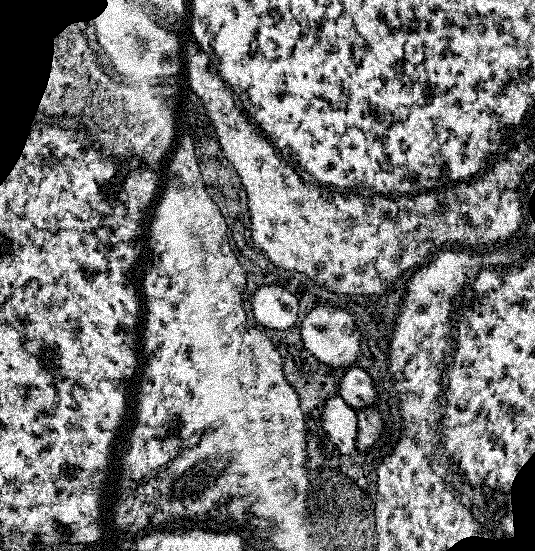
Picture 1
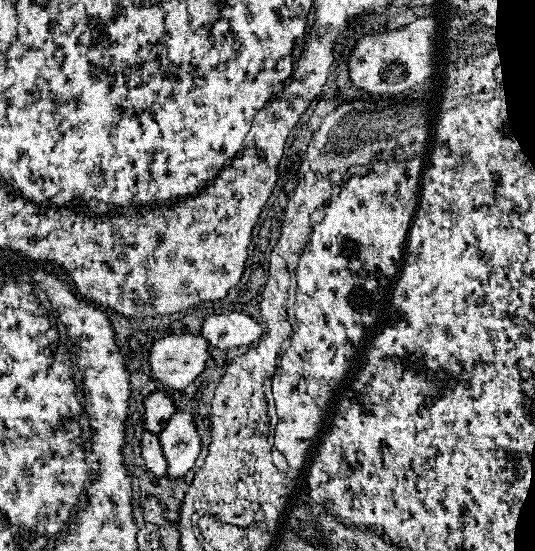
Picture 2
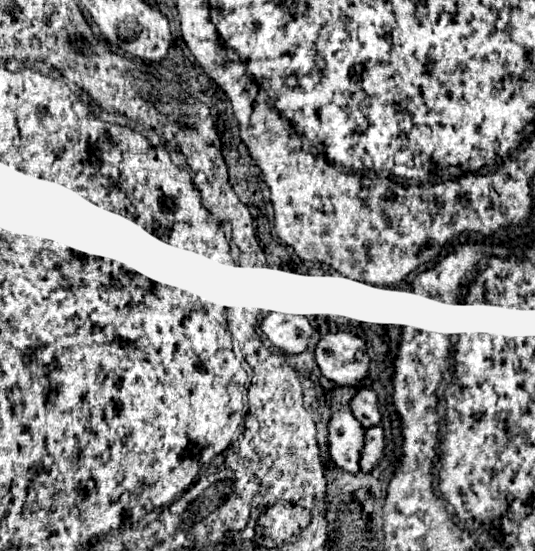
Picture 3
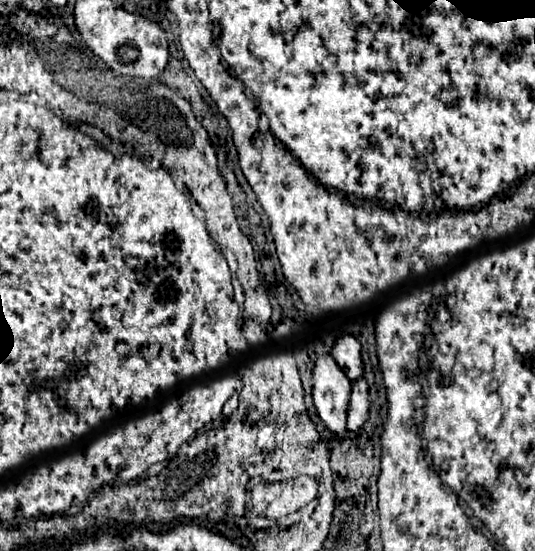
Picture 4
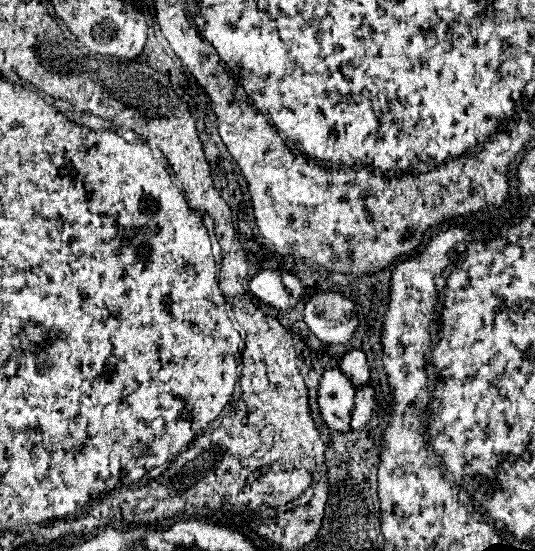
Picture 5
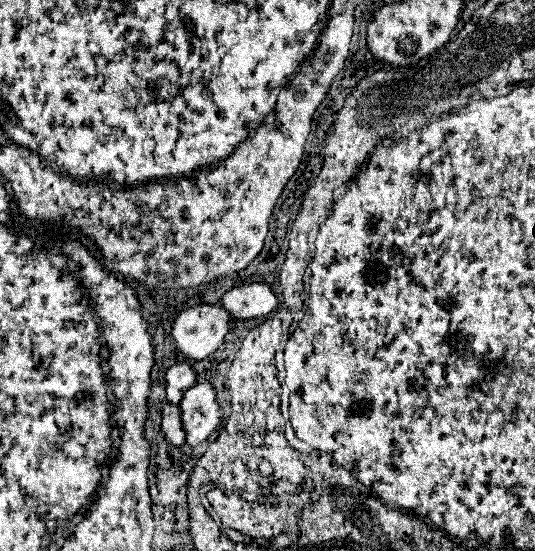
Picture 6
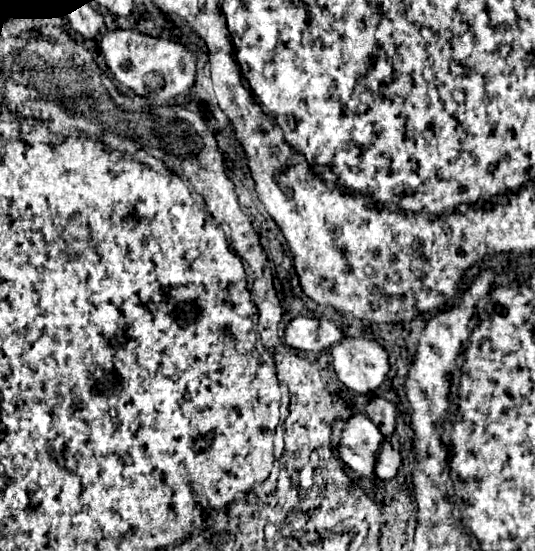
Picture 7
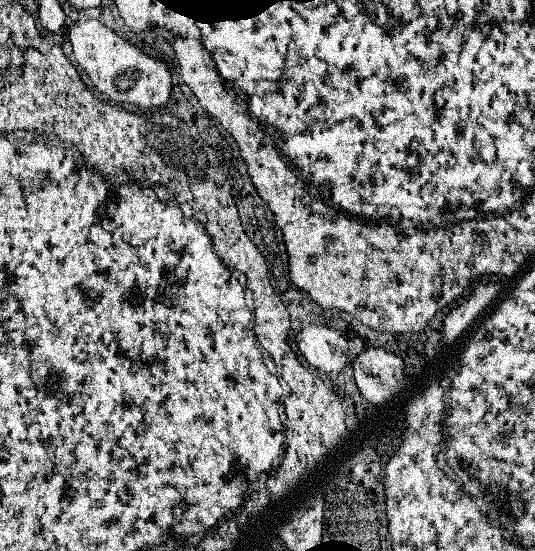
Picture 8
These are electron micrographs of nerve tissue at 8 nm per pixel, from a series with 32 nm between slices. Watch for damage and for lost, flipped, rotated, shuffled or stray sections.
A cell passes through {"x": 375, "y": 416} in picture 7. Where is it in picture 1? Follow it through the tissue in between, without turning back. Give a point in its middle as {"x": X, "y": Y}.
{"x": 356, "y": 389}

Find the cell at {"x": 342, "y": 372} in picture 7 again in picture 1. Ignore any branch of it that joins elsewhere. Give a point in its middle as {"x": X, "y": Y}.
{"x": 324, "y": 328}

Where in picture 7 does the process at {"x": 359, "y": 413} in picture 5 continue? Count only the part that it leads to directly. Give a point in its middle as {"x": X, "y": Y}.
{"x": 389, "y": 452}

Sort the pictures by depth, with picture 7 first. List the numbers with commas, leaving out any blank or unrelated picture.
7, 6, 2, 4, 5, 3, 8, 1

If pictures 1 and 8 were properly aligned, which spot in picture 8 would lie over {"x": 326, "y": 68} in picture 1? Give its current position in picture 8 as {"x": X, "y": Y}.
{"x": 357, "y": 104}

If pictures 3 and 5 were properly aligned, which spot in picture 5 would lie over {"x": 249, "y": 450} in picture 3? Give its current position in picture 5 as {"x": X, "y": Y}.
{"x": 244, "y": 412}

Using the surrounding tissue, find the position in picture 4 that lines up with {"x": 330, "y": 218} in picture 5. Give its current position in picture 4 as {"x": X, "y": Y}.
{"x": 355, "y": 265}

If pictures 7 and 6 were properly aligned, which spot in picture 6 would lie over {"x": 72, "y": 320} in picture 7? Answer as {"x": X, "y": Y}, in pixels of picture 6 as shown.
{"x": 490, "y": 281}

